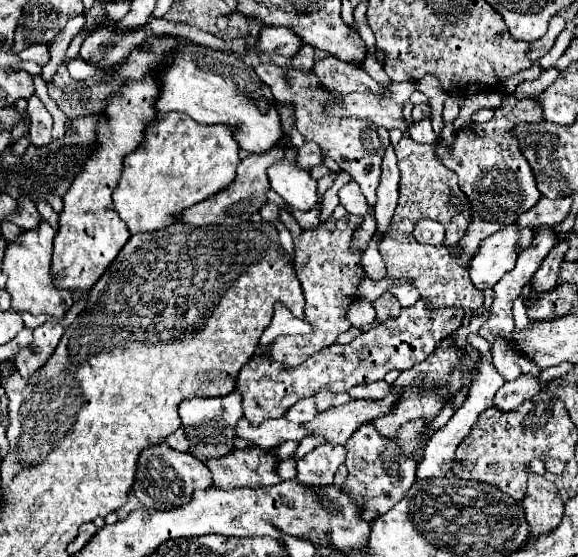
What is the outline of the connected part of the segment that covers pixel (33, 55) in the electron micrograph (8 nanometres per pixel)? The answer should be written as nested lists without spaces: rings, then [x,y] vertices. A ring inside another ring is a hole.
[[[40,43],[40,47],[30,47],[28,51],[22,51],[20,57],[24,61],[34,61],[38,65],[44,65],[48,61],[48,51],[46,51],[46,45]]]

